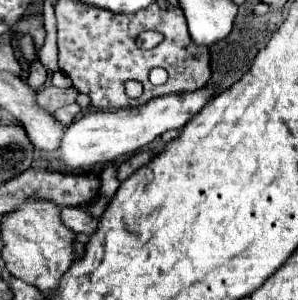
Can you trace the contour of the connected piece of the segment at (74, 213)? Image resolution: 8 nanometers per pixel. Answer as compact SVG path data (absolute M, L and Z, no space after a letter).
M62 207L60 219L74 233L86 233L86 235L90 235L98 223L98 219L90 217L82 207Z

